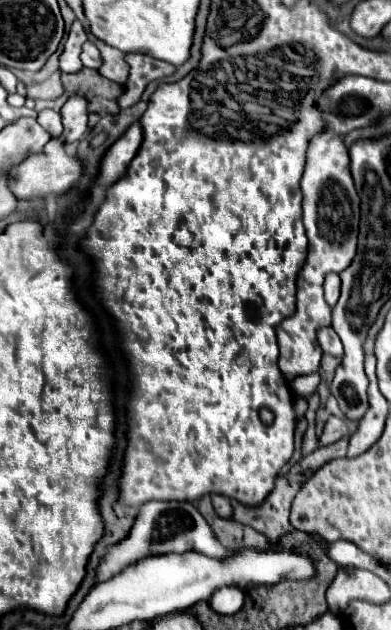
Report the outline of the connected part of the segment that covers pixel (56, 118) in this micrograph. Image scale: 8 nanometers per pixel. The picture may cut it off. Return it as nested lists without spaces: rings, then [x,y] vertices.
[[[43,109],[37,117],[37,121],[53,135],[53,137],[61,137],[63,135],[63,123],[61,123],[61,115],[53,109]]]

